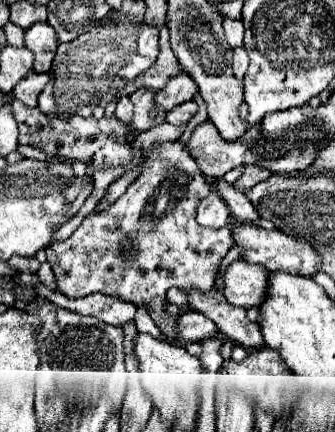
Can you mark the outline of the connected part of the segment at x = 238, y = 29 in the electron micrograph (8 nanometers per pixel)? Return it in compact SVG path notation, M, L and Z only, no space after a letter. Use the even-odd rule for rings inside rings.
M230 16L224 18L224 32L226 32L226 40L232 48L242 46L242 38L244 38L244 26L240 20L234 20Z

